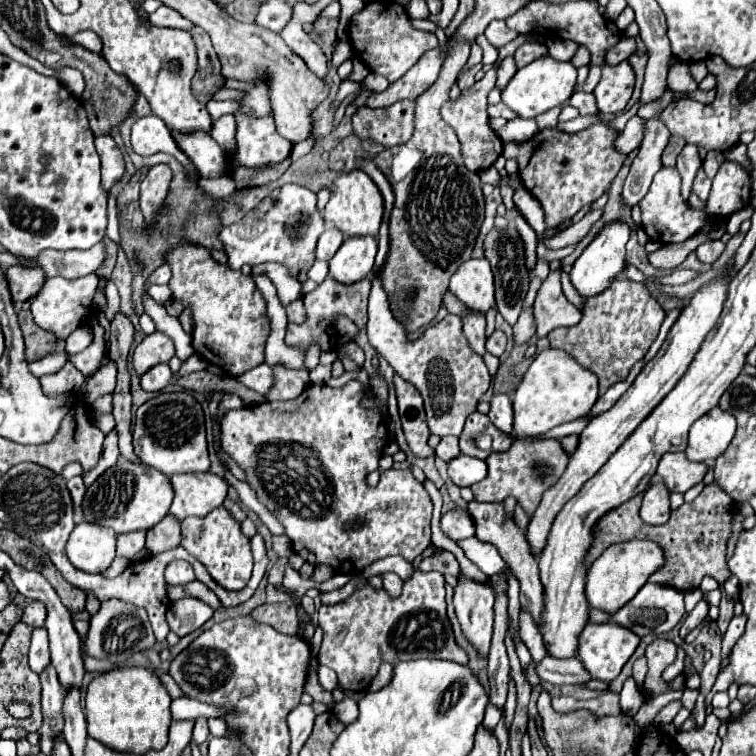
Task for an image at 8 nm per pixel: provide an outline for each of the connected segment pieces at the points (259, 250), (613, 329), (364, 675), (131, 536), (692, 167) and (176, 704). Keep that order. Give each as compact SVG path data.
M284 185L264 197L252 211L248 211L238 223L226 225L218 239L228 255L230 269L242 265L258 265L266 261L282 263L290 269L292 277L306 281L308 269L314 265L316 241L324 233L324 217L316 209L316 193L300 185Z
M616 279L610 289L586 299L582 321L578 325L552 329L548 339L552 347L570 353L582 367L590 369L600 379L600 395L604 395L610 385L622 381L632 365L648 353L650 345L658 337L664 317L666 311L650 295L644 283Z
M416 571L414 577L404 583L398 597L390 597L384 589L374 589L366 583L348 599L332 605L332 615L328 615L328 605L322 605L318 611L318 625L324 631L318 663L334 669L338 685L348 691L368 691L382 661L392 665L414 659L446 659L462 665L468 663L468 655L462 647L458 647L446 615L444 577L436 571Z
M144 531L122 533L118 537L118 555L126 557L126 559L132 559L140 549L144 549L144 539L146 539Z
M686 143L684 149L680 151L678 159L676 159L676 169L682 175L682 195L684 199L688 199L690 189L692 189L692 181L696 177L696 171L700 167L700 157L698 157L698 149L692 143Z
M180 697L180 699L172 701L172 719L174 721L186 721L186 719L196 719L196 717L221 718L228 713L228 708L206 705L196 699L190 699L190 697Z

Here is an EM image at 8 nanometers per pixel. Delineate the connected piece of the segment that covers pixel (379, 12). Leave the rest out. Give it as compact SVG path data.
M368 1L364 9L350 19L348 41L354 53L358 53L368 65L368 69L372 73L384 75L390 83L398 81L410 67L414 67L420 55L438 47L436 35L414 29L404 5L396 1Z

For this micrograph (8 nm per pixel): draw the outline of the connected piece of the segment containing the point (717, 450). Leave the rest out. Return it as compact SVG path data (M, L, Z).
M720 407L710 409L690 427L690 439L686 455L690 461L714 463L732 441L736 431L736 419Z

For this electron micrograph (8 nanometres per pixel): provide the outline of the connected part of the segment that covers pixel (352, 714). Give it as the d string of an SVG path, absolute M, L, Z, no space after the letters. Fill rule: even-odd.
M344 699L344 701L336 703L336 707L334 707L332 713L334 713L334 717L340 719L344 725L350 725L350 723L358 717L358 705L356 705L354 699Z

